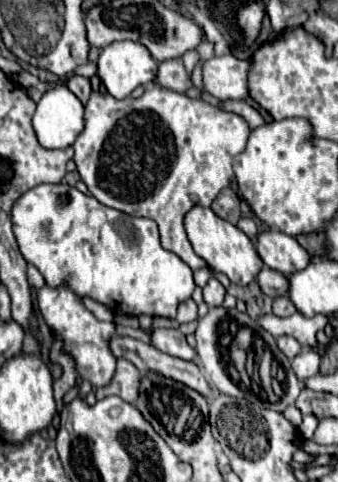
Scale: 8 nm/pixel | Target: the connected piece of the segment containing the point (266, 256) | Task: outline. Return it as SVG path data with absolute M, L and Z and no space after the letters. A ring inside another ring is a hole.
M265 231L259 235L257 253L263 263L283 275L301 271L309 265L309 253L297 243L295 237L281 231Z

